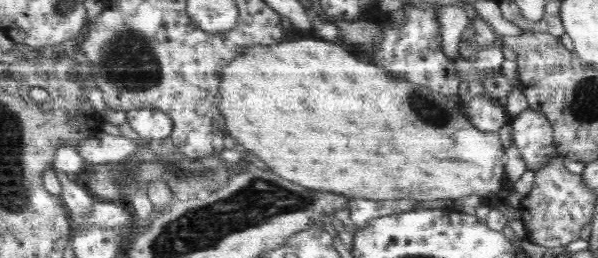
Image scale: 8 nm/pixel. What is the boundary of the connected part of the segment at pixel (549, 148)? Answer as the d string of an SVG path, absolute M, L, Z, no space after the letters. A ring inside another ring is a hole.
M525 109L510 121L512 143L518 148L528 170L542 169L548 161L560 156L553 142L553 127L539 111Z

